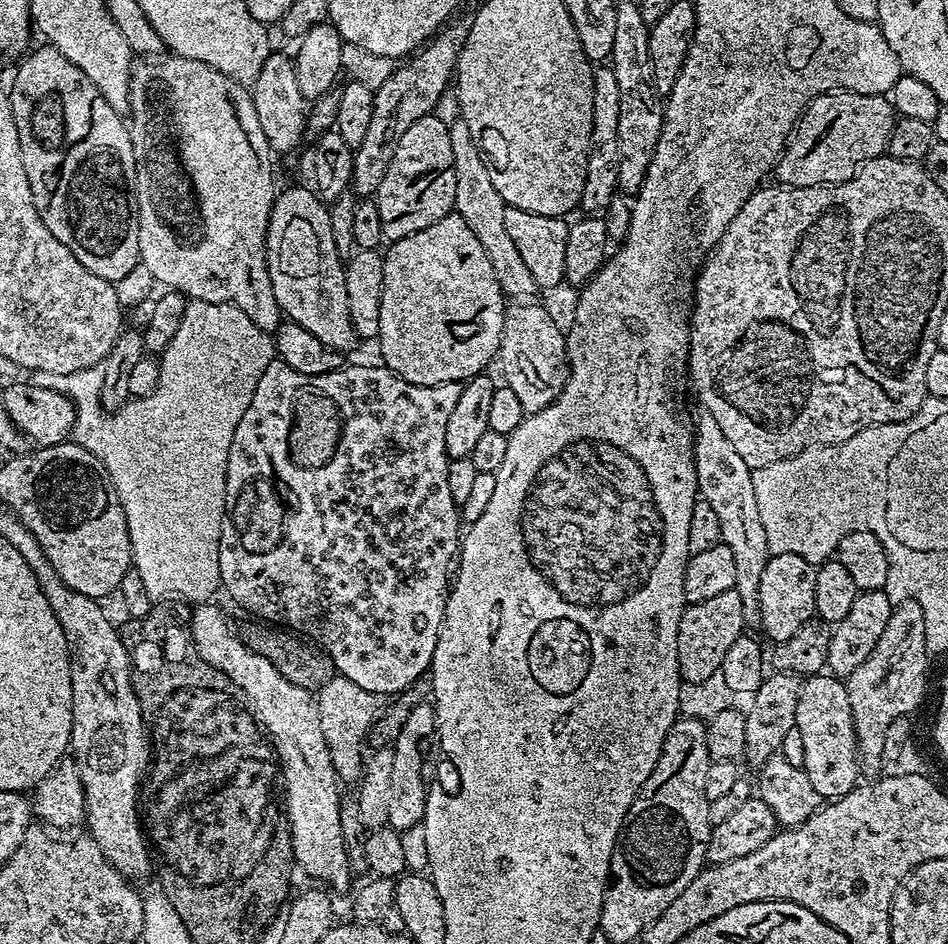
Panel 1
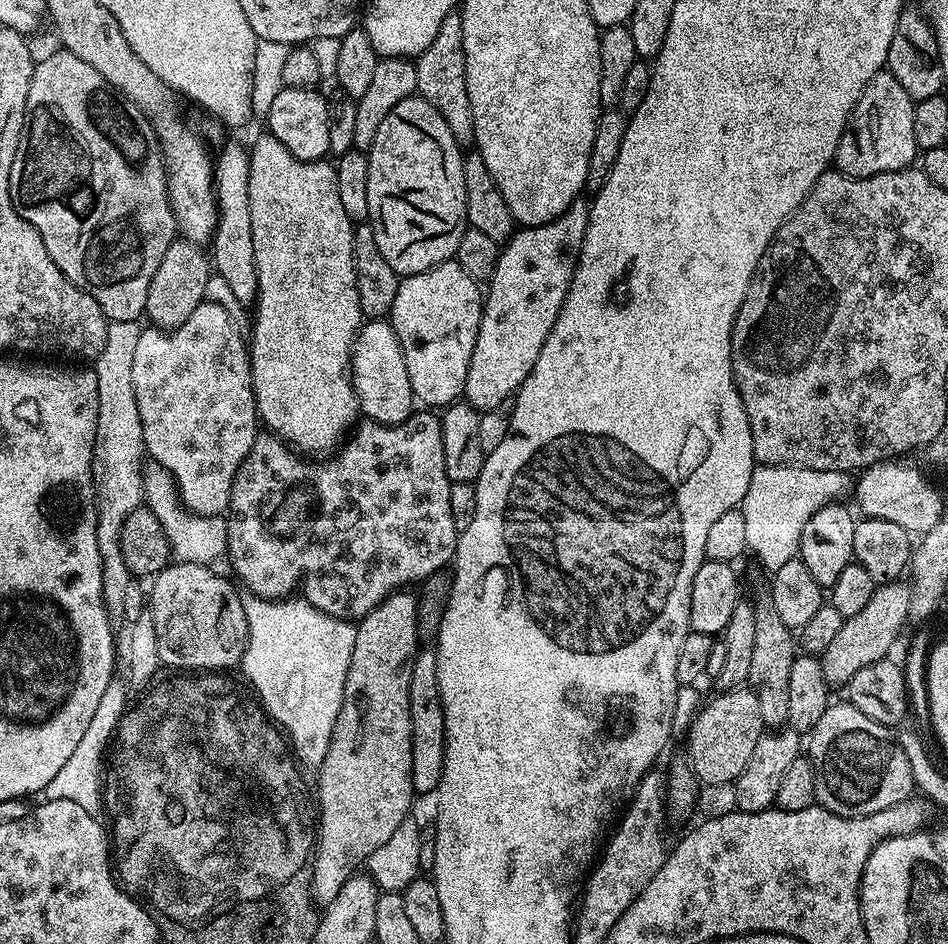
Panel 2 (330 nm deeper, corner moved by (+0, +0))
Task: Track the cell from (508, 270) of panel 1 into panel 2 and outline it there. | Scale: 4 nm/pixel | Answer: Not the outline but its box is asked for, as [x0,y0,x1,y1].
[415,15,476,145]

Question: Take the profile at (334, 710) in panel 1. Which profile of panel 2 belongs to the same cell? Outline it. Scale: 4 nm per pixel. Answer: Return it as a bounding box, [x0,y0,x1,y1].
[311,590,421,906]

